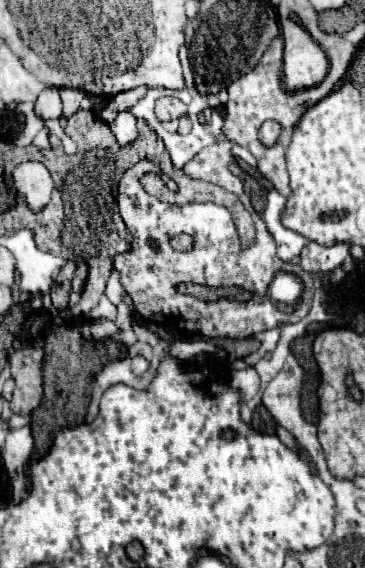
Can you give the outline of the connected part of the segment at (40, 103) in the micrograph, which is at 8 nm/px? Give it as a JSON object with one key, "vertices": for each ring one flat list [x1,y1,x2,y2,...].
{"vertices":[[46,88,34,106,34,112,38,118,42,120,50,120,50,118,60,118,62,116,62,100,56,88]]}

